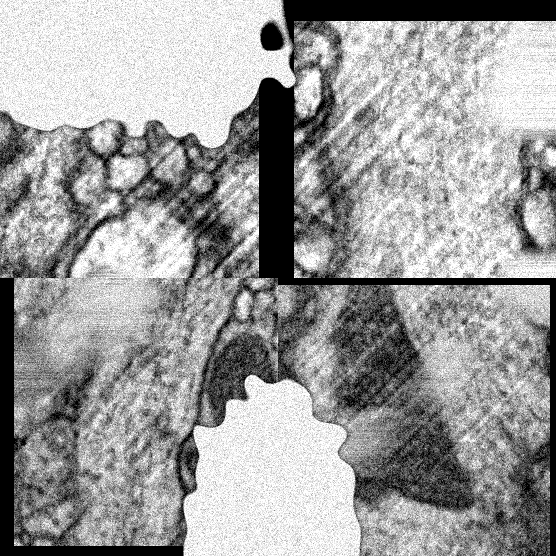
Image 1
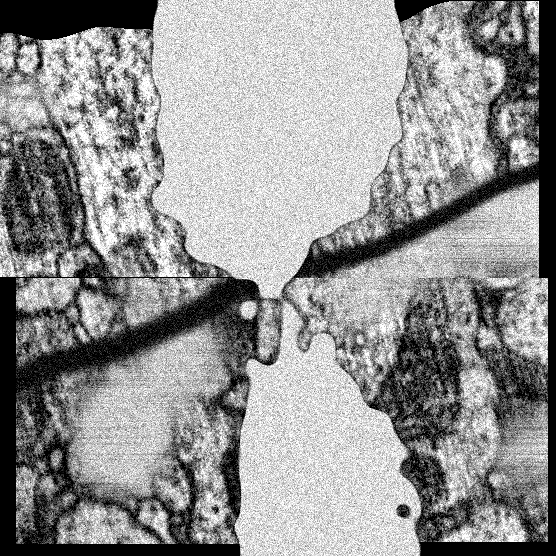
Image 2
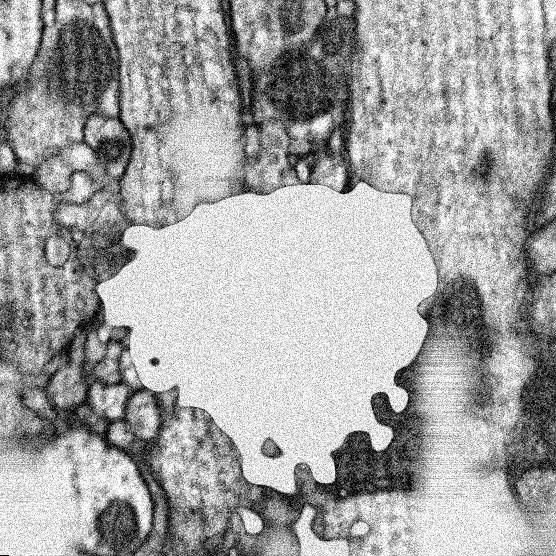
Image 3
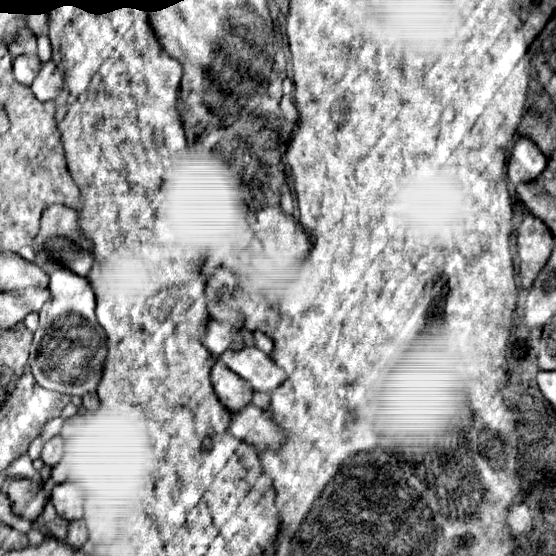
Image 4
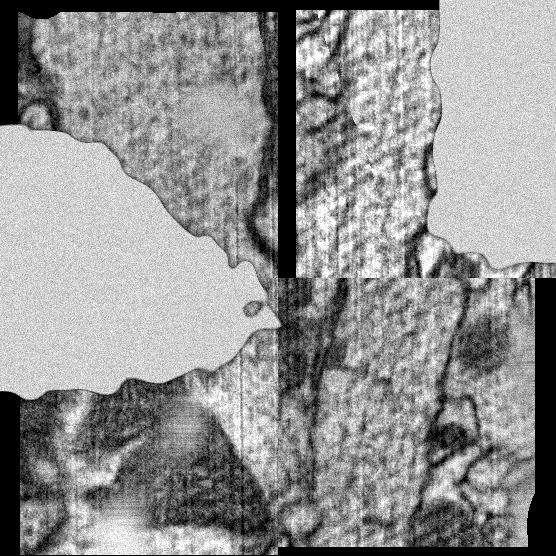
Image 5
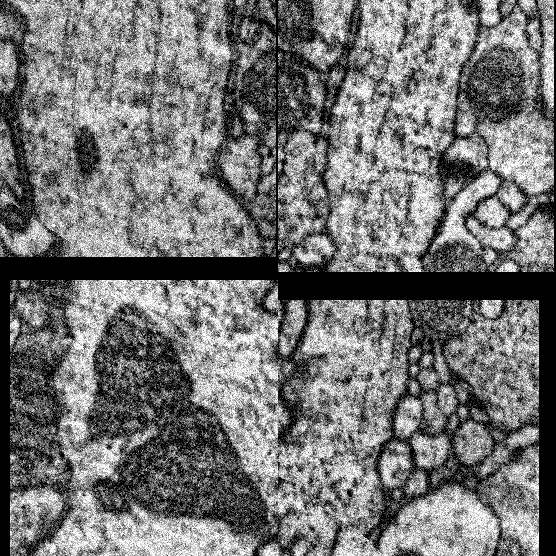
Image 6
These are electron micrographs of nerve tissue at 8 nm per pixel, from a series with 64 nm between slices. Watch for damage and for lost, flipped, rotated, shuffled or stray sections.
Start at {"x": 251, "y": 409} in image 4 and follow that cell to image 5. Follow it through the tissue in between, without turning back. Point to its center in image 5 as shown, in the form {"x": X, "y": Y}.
{"x": 313, "y": 114}

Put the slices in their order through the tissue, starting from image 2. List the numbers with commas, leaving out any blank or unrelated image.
2, 1, 3, 6, 5, 4

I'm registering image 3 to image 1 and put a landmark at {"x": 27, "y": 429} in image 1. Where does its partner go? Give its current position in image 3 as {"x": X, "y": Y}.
{"x": 284, "y": 143}

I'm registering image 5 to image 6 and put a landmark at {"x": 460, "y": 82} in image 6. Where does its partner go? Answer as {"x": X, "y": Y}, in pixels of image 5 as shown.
{"x": 450, "y": 346}

